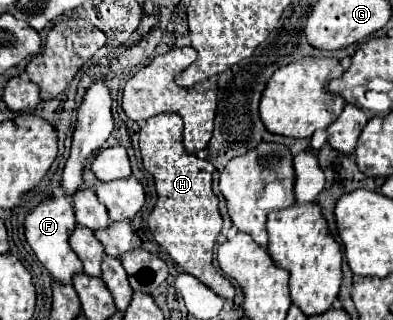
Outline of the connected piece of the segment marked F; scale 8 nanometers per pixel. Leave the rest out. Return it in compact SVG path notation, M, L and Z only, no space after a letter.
M67 197L45 199L37 207L33 207L31 213L27 213L27 217L25 217L27 243L31 245L31 249L37 255L37 259L47 267L47 271L53 277L53 281L61 281L61 283L67 281L67 283L71 283L73 275L83 271L83 265L81 265L79 257L73 253L73 249L67 243L67 239L73 233L75 225L77 225L77 221L75 221L73 205L71 205L71 201Z

